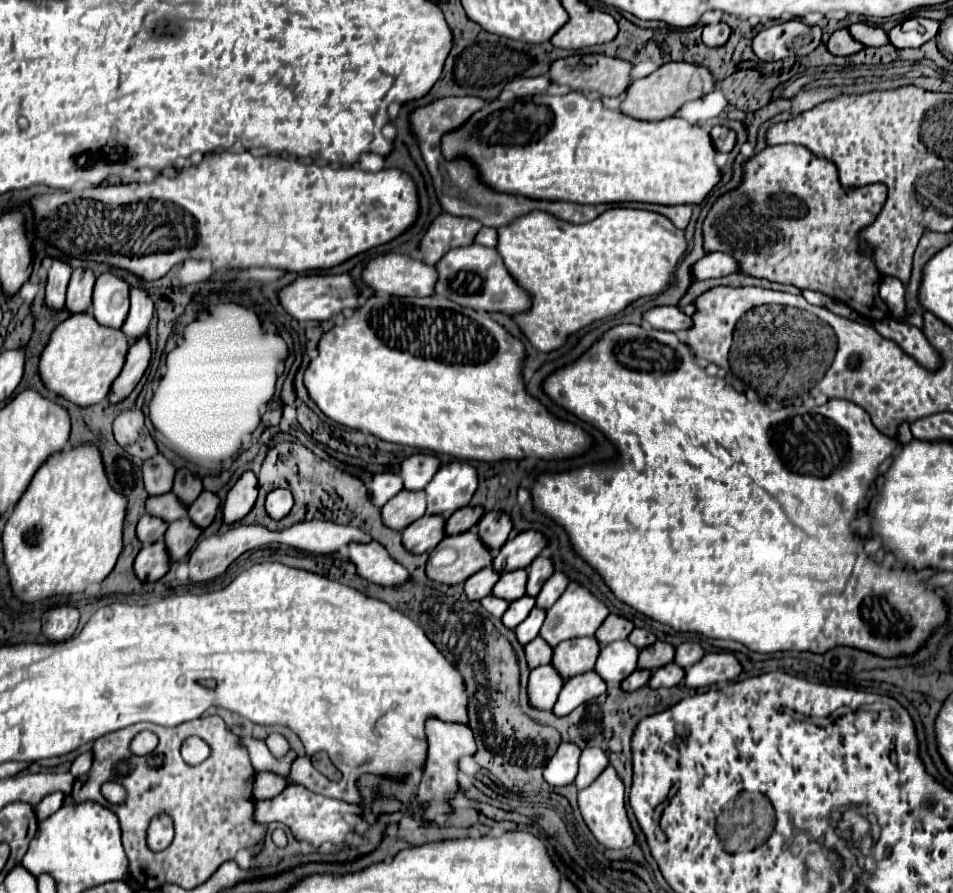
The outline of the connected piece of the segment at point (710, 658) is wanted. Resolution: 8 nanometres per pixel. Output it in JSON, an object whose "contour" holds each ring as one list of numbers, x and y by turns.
{"contour":[[710,652,704,654,700,662,686,668,684,686,686,688,704,688,716,682,730,682,742,672,740,662,730,652]]}

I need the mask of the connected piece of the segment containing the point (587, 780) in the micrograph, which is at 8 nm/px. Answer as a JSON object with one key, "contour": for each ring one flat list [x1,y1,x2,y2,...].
{"contour":[[586,748,580,756,580,770,574,780,578,790,584,790,588,784,592,784,592,780,596,780,606,766,608,758,600,748]]}

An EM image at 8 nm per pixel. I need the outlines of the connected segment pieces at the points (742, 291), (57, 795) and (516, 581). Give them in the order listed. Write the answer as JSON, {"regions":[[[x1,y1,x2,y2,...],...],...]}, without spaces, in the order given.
{"regions":[[[714,286,700,294,694,300,696,312,692,314,692,326,686,330,685,344,690,346,692,357,696,364,707,366,716,364,729,371,730,342,733,340,734,324,738,322,738,316,748,312,754,306,762,304,784,304,784,306,800,306,798,296,790,296,786,292,772,292,764,288,732,288,732,286]],[[54,792,54,794,46,796,46,798,40,802,38,810,36,810,38,820,44,820,46,816,52,816,52,814,62,806,62,802,64,802,64,794,62,794,62,792]],[[514,570,500,576,498,584,492,588,492,594,512,602,524,596,524,588,526,588,526,570]]]}

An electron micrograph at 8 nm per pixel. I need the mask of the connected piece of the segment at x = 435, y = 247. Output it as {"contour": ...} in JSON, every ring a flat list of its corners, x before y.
{"contour":[[442,212,422,234,418,244,418,252,422,260,434,266,448,250,458,246,472,244,472,238,482,228,482,224,474,218,460,218,448,212]]}

